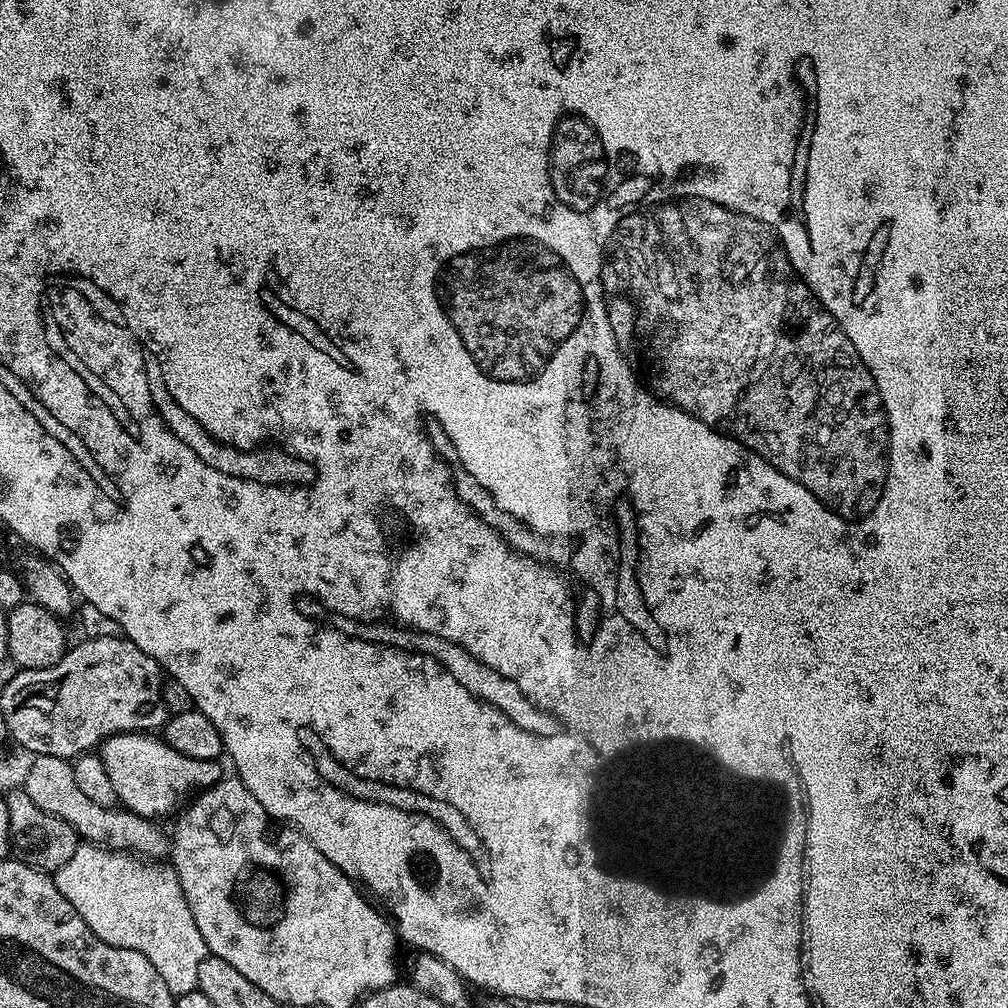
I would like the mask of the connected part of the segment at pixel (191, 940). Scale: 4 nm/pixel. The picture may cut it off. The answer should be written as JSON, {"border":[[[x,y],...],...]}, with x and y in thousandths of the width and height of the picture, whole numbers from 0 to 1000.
{"border":[[[80,835],[54,872],[58,887],[81,907],[81,915],[101,935],[137,942],[161,966],[161,974],[169,978],[172,988],[195,983],[196,958],[207,943],[170,859],[148,855],[130,845]]]}

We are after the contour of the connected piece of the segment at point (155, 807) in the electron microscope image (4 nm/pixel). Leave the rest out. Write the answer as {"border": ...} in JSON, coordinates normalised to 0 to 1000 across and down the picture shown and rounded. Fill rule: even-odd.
{"border":[[[118,726],[115,730],[108,730],[102,738],[98,739],[97,749],[105,760],[105,768],[109,768],[109,776],[113,776],[116,795],[127,805],[148,812],[160,812],[159,810],[171,805],[174,807],[191,788],[211,782],[224,770],[224,766],[217,762],[219,759],[215,755],[185,752],[185,748],[177,748],[177,744],[173,744],[158,729],[146,726]]]}

